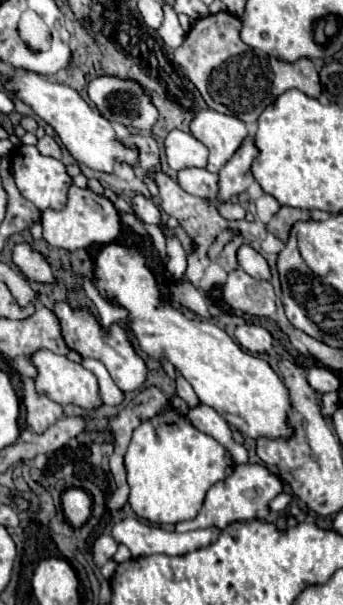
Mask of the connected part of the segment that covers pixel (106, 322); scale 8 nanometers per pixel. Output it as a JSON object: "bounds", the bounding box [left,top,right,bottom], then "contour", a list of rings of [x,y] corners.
{"bounds":[82,277,128,332],"contour":[[[83,277],[82,283],[83,289],[98,311],[98,314],[101,318],[101,323],[107,332],[110,330],[111,324],[115,322],[117,318],[127,318],[128,311],[123,307],[105,301],[105,299],[94,287],[90,277]]]}

